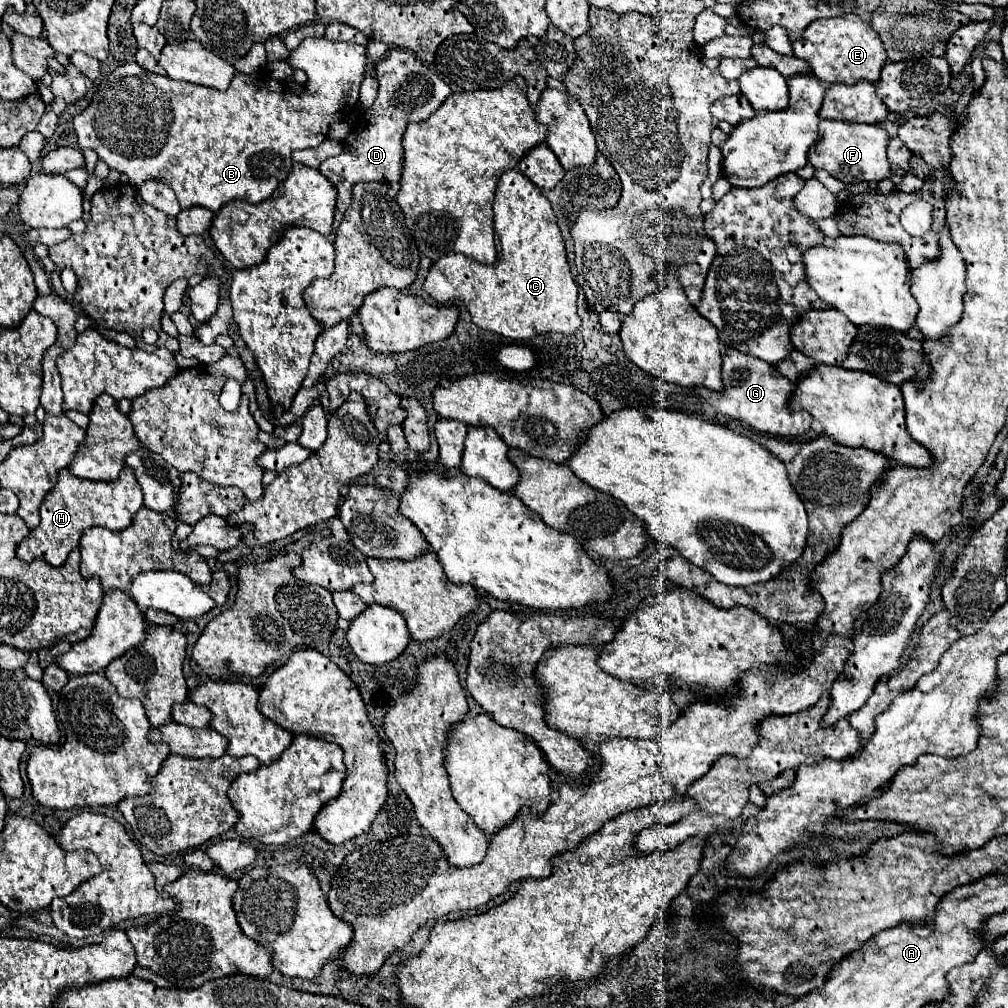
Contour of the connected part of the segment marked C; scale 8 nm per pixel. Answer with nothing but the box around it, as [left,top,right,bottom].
[423,169,581,339]

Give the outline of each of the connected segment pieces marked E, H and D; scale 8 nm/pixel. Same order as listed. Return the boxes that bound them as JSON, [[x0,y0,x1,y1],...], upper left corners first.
[[793,15,887,85],[17,467,143,567],[319,47,453,199]]

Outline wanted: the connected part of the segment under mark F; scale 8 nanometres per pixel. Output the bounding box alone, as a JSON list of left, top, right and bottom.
[811,121,891,183]

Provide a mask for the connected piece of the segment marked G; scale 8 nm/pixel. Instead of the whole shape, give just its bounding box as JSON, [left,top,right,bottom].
[705,349,813,437]

